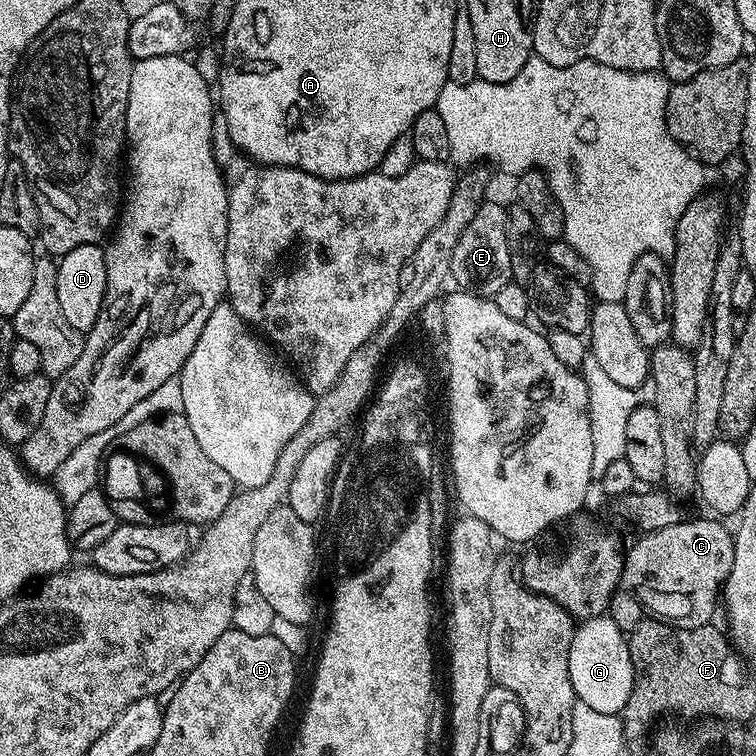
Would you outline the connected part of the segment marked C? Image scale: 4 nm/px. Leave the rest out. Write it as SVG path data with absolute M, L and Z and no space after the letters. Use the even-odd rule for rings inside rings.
M682 518L674 526L662 526L662 530L643 533L624 553L622 584L633 592L653 617L673 624L675 628L697 628L713 623L712 611L718 608L718 597L724 581L734 566L734 536L720 518L714 520L688 520Z

